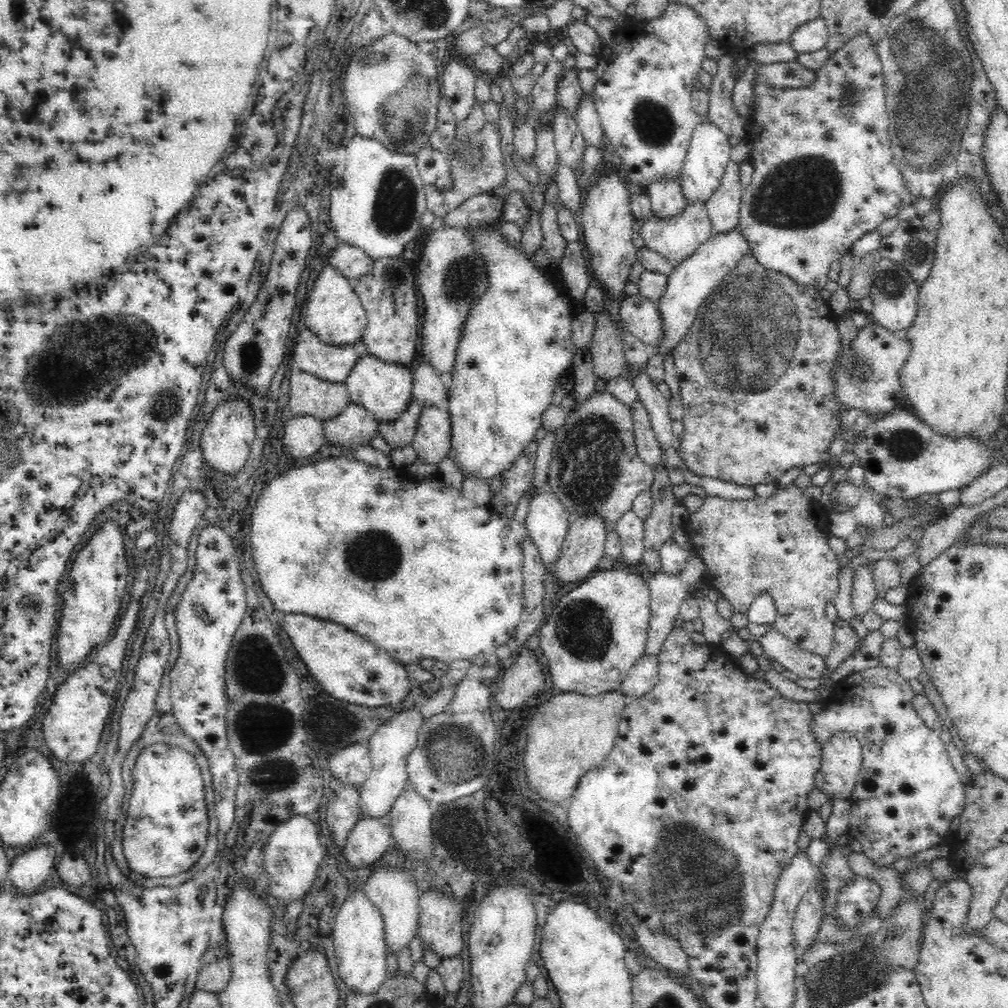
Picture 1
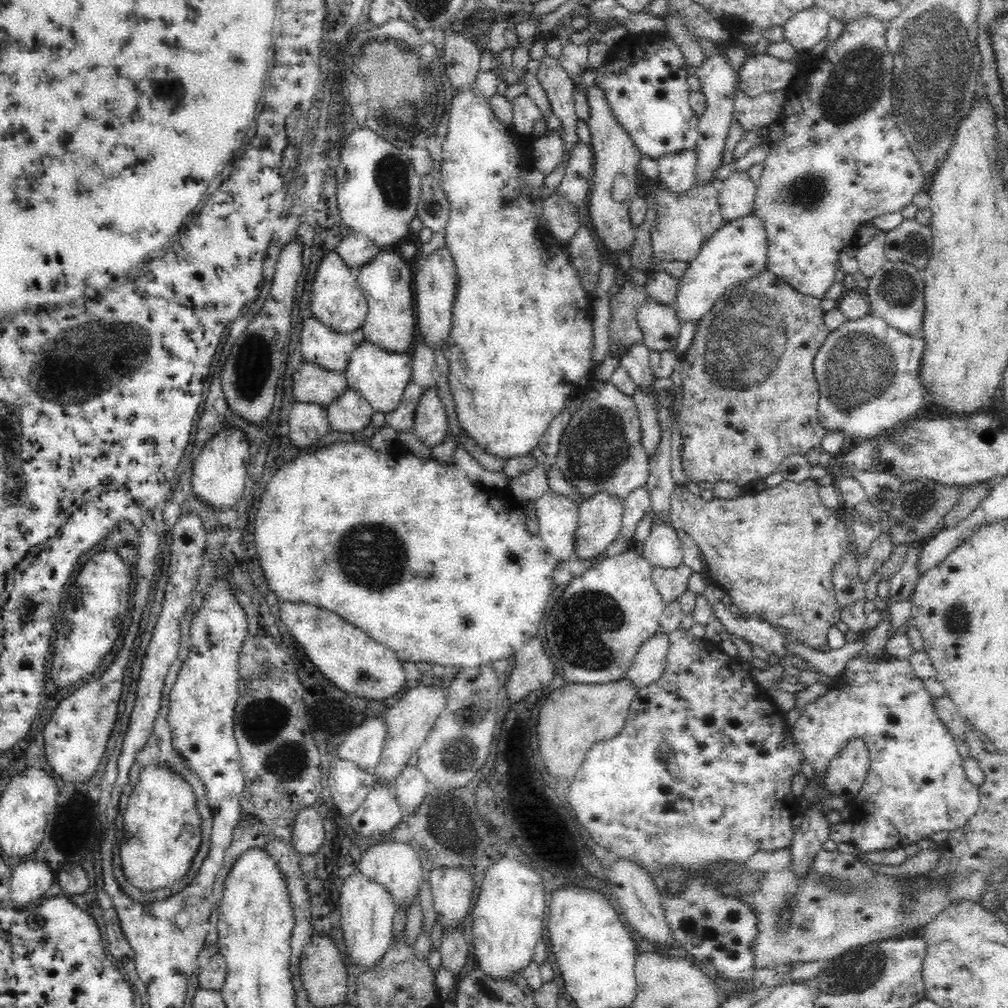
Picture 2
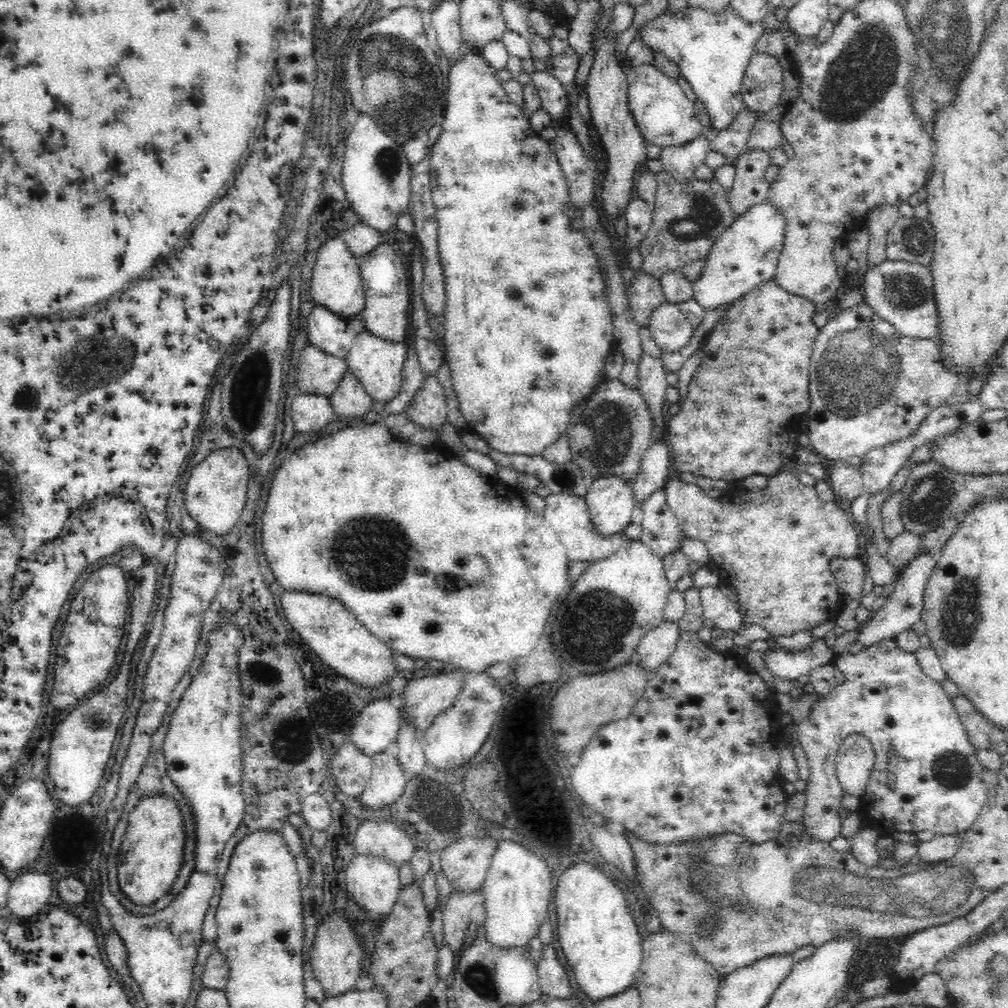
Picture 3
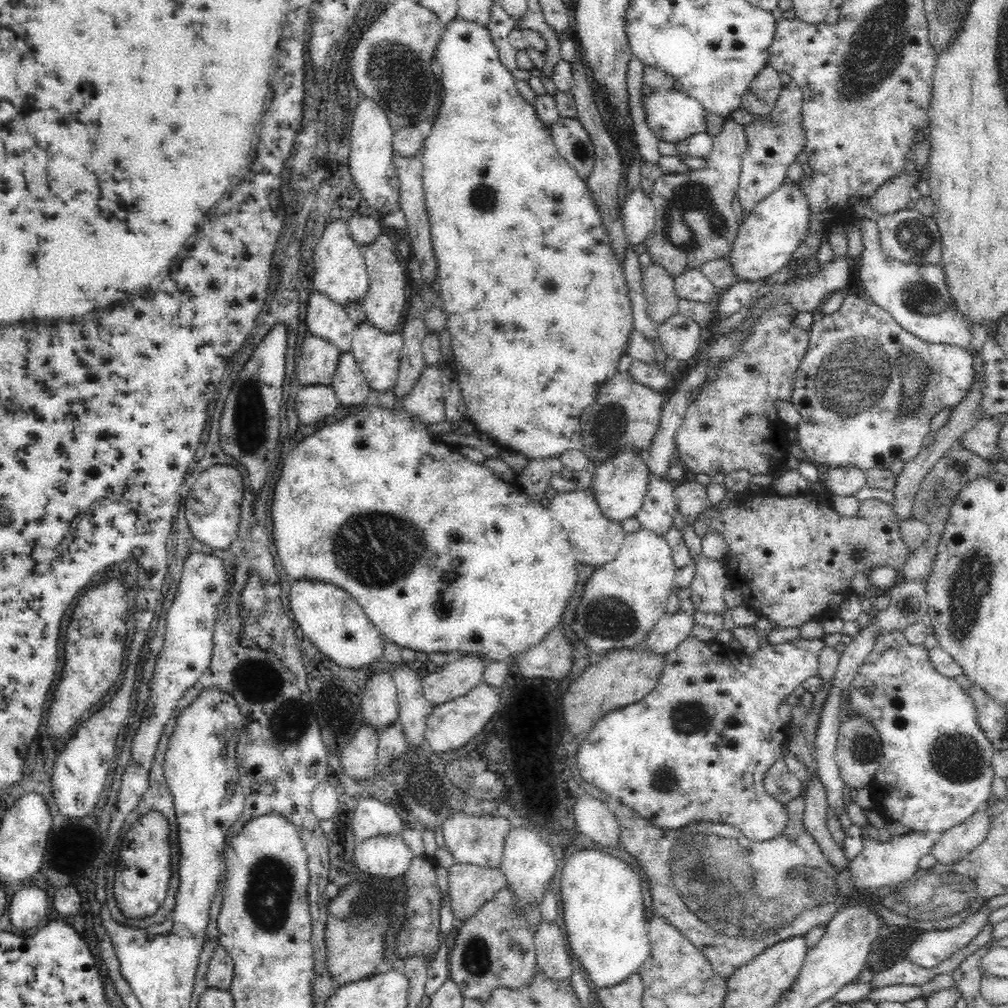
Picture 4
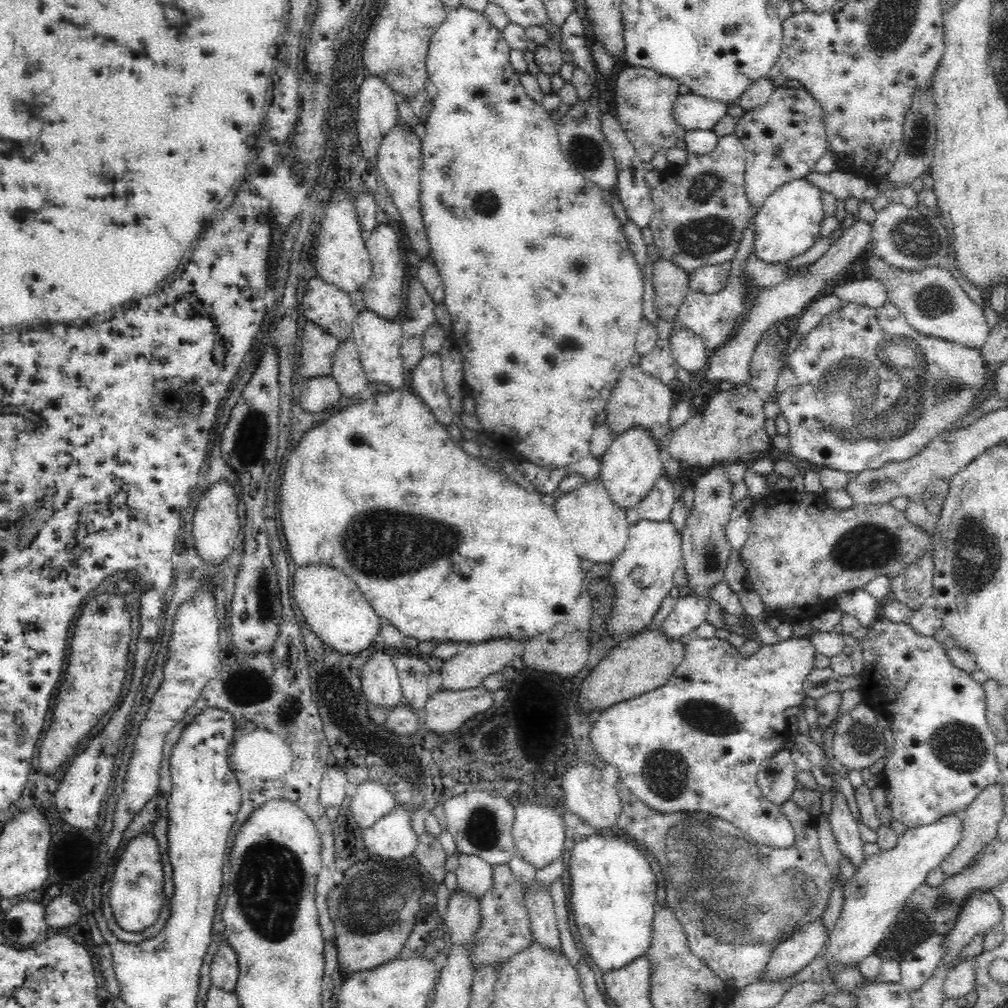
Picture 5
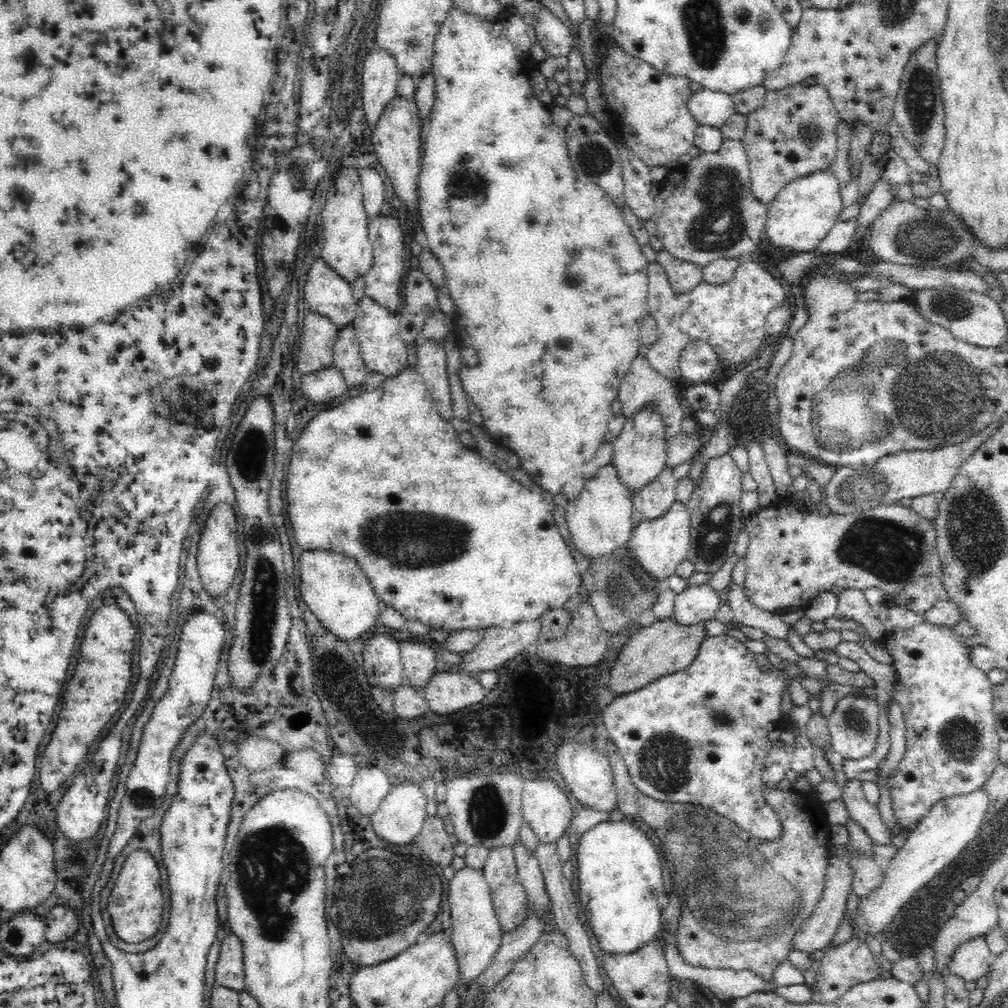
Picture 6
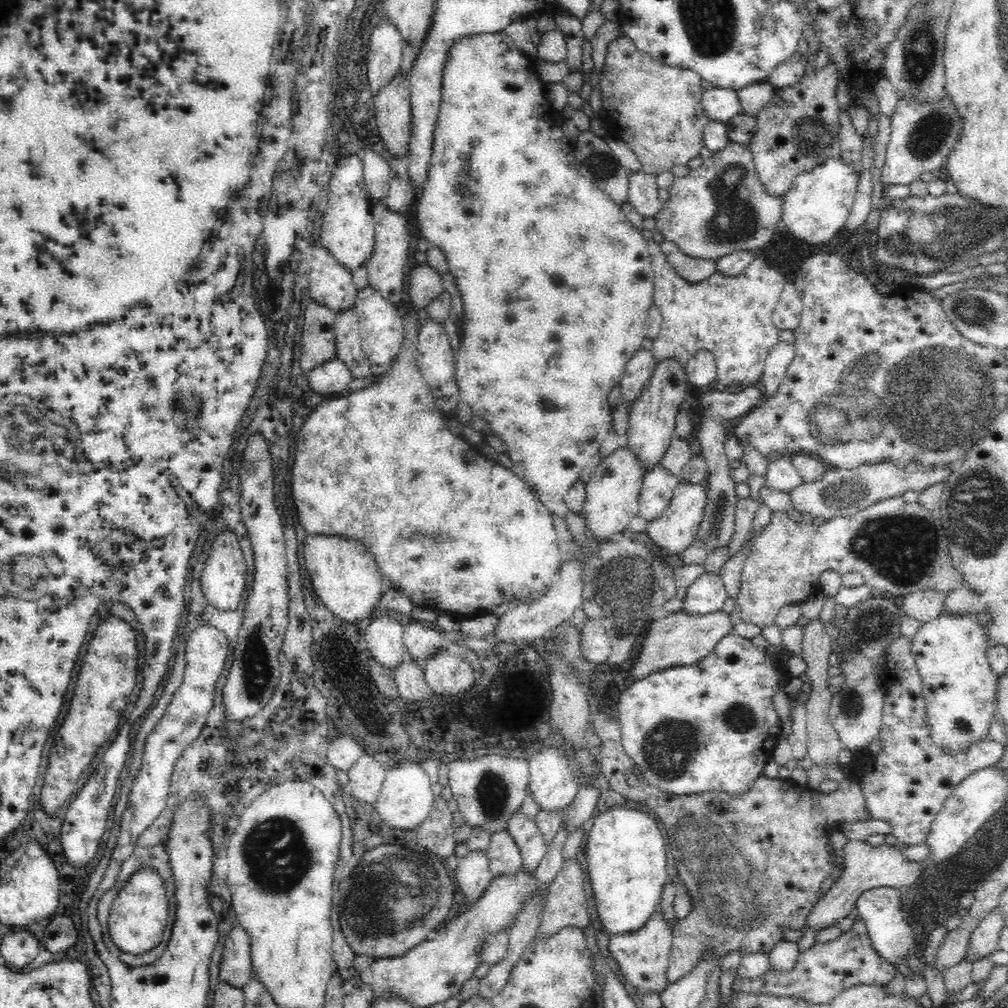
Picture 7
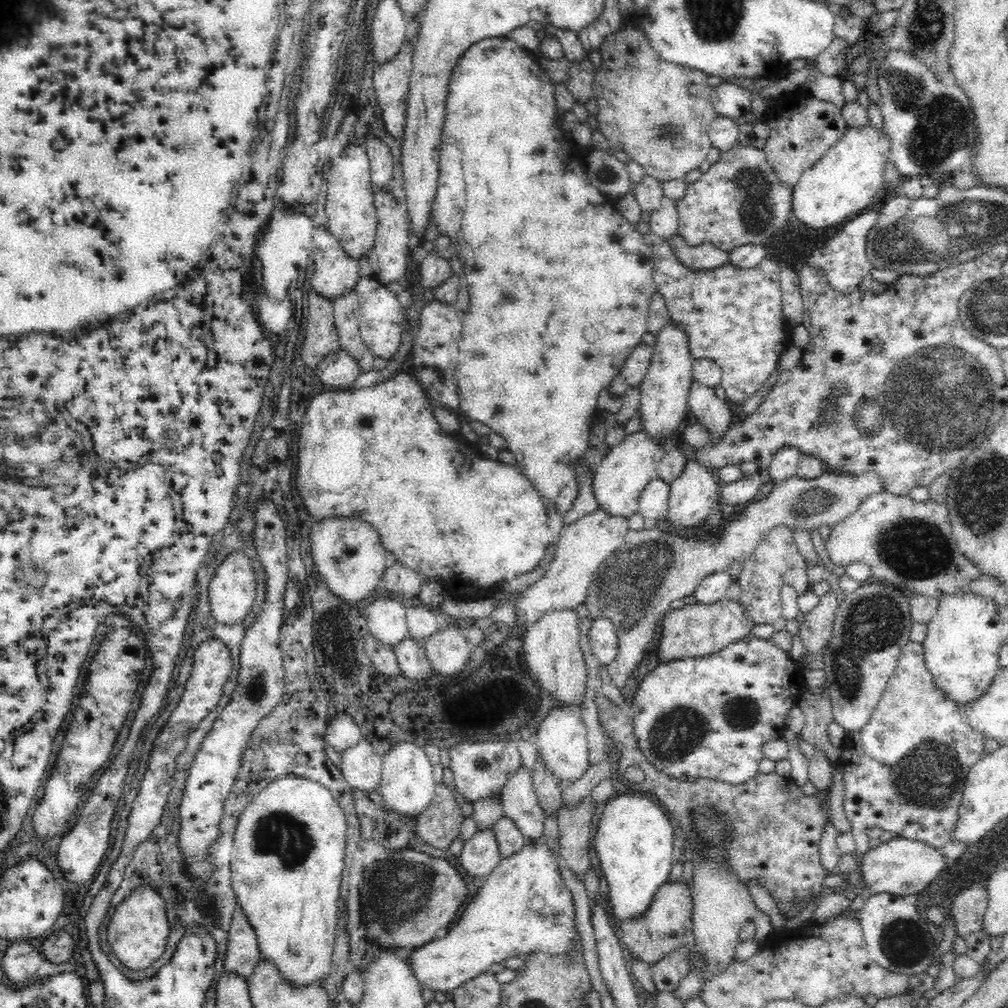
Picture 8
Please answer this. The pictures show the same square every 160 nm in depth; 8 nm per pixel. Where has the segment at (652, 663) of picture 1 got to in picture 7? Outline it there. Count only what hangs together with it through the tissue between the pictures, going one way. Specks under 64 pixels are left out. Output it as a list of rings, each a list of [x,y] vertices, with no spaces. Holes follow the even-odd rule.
[[[704,571],[688,586],[683,610],[690,614],[714,612],[722,609],[728,598],[720,575]]]

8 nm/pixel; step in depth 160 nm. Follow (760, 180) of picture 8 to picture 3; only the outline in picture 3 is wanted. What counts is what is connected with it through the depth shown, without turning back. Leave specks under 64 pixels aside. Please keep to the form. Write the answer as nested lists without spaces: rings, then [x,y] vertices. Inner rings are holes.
[[[746,108],[738,113],[738,117],[724,130],[712,131],[709,135],[710,148],[730,159],[726,166],[732,166],[744,152],[749,141],[751,130],[755,126],[759,114]],[[668,172],[655,174],[657,189],[653,207],[653,221],[644,240],[640,243],[641,267],[646,274],[660,278],[676,271],[688,262],[704,259],[713,248],[714,239],[735,221],[734,209],[726,190],[715,175],[709,179],[690,178],[688,182],[674,178]]]

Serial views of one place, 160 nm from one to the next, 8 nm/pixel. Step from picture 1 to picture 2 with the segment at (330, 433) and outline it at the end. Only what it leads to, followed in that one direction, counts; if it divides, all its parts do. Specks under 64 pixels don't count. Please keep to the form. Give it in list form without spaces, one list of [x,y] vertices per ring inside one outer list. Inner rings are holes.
[[[347,388],[326,406],[329,426],[338,432],[358,432],[371,423],[373,407],[358,391]]]

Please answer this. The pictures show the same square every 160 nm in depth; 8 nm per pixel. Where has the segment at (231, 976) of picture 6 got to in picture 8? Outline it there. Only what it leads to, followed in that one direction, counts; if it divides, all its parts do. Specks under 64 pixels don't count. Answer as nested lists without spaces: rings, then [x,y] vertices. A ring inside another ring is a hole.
[[[240,905],[234,909],[228,939],[225,970],[249,977],[262,959],[262,953],[256,931]]]

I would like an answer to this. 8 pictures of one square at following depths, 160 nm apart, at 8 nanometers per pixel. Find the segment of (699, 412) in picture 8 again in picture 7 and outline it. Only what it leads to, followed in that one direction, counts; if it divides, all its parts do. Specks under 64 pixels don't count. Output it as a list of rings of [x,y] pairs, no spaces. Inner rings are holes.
[[[754,384],[754,386],[746,386],[745,390],[741,392],[700,392],[696,398],[699,401],[698,408],[701,413],[701,424],[696,435],[698,443],[700,443],[700,450],[704,454],[704,459],[708,463],[709,474],[705,479],[704,485],[706,487],[707,503],[705,506],[705,513],[700,523],[700,528],[697,532],[698,540],[705,540],[707,544],[707,553],[712,552],[714,548],[726,546],[729,544],[734,534],[734,514],[737,505],[736,484],[732,477],[730,477],[731,469],[729,468],[729,459],[725,454],[724,442],[728,436],[726,431],[726,421],[732,421],[737,416],[743,417],[748,414],[752,408],[759,404],[762,399],[763,388],[761,384]]]

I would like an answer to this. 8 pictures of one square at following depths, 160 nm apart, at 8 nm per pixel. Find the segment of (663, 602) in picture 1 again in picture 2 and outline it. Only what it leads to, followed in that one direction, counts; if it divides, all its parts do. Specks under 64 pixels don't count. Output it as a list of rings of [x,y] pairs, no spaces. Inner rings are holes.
[[[683,562],[674,567],[655,566],[652,569],[654,584],[658,587],[665,605],[672,600],[682,597],[688,590],[688,578],[692,574],[692,569]]]

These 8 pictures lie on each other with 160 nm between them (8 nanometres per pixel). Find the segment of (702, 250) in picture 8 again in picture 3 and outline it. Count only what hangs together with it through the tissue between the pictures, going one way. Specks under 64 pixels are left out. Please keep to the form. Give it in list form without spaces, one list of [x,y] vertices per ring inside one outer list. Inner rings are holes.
[[[642,268],[636,271],[627,286],[627,295],[634,319],[641,328],[650,323],[657,306],[667,302],[660,279],[646,274]]]

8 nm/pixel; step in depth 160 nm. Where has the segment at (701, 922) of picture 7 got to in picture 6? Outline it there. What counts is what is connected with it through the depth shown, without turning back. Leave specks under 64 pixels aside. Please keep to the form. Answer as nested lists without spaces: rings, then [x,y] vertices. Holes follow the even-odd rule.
[[[617,750],[605,758],[609,760],[616,787],[617,809],[626,816],[645,822],[660,840],[660,851],[664,852],[670,868],[673,888],[684,902],[675,932],[675,945],[684,962],[702,968],[751,970],[761,974],[762,978],[772,979],[774,968],[790,955],[794,936],[816,908],[824,890],[831,827],[824,803],[815,801],[810,791],[792,788],[784,791],[777,786],[762,784],[762,796],[778,816],[782,828],[778,839],[766,841],[701,804],[663,802],[642,794],[632,782],[625,760]],[[857,778],[846,780],[842,786],[840,802],[847,808],[850,820],[857,822],[874,845],[890,845],[893,835],[886,828],[877,806],[872,806],[862,793],[862,784]]]

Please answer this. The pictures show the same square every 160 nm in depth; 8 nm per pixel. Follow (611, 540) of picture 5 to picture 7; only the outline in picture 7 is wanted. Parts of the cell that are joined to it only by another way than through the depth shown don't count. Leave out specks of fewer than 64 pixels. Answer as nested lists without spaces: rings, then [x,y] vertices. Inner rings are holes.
[[[625,443],[618,446],[610,455],[602,457],[600,464],[585,483],[586,498],[580,512],[587,522],[589,534],[593,534],[598,540],[616,539],[625,534],[628,522],[638,515],[638,497],[647,472],[647,467]]]

